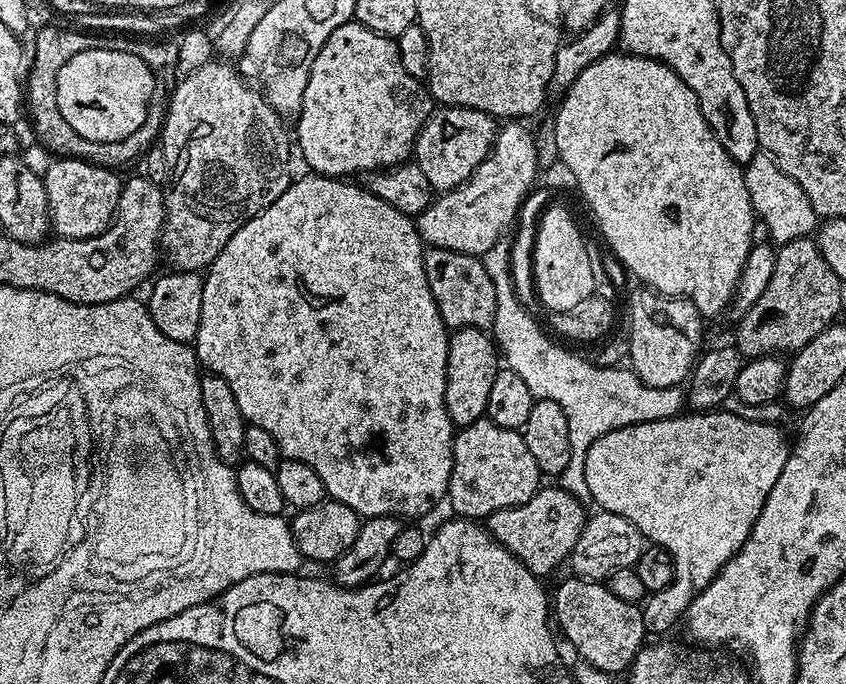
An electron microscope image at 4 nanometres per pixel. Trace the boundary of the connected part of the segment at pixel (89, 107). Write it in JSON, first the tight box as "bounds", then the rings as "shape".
{"bounds":[58,49,157,144],"shape":[[[88,49],[82,54],[74,54],[74,58],[70,58],[70,62],[62,66],[62,70],[58,70],[58,110],[62,110],[62,118],[66,118],[66,122],[70,122],[70,126],[74,126],[78,134],[82,134],[82,138],[103,144],[119,144],[120,140],[132,134],[145,121],[147,104],[156,87],[157,77],[133,51]]]}

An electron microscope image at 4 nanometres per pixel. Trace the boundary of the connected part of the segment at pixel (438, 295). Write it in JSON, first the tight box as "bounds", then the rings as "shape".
{"bounds":[424,248,496,329],"shape":[[[428,248],[424,253],[424,265],[426,282],[430,282],[430,294],[434,294],[434,302],[438,306],[438,314],[442,314],[445,328],[491,329],[496,313],[496,295],[494,282],[490,282],[490,274],[486,274],[481,257],[445,248]]]}

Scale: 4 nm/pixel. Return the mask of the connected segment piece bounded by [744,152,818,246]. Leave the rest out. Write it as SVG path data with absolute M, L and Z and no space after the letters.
M757 152L754 158L744 166L744 177L753 212L759 221L765 224L775 245L805 239L815 231L818 217L810 204L810 198L807 197L802 186L792 182L792 179L781 170L768 153Z

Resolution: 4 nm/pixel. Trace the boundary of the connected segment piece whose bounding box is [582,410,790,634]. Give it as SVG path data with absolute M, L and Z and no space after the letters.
M727 410L693 411L691 413L692 416L688 415L671 416L669 420L659 420L658 422L642 422L634 426L619 428L610 434L602 434L602 438L598 438L594 442L594 446L590 446L582 469L584 484L588 487L588 492L592 495L593 502L597 504L595 507L606 512L613 512L629 520L644 535L645 541L651 542L657 548L664 549L672 560L673 577L670 586L666 586L661 592L651 593L642 608L644 631L648 634L652 634L652 632L668 634L668 631L672 628L672 623L675 620L677 623L684 613L688 611L690 602L694 602L697 594L706 586L710 586L710 582L722 570L722 566L726 566L726 562L730 562L730 558L736 556L736 551L748 540L750 530L754 526L754 522L770 494L770 490L774 490L774 482L778 482L778 474L782 474L782 466L786 466L790 451L790 440L784 437L784 432L780 429L782 427L777 426L775 423L747 420Z

